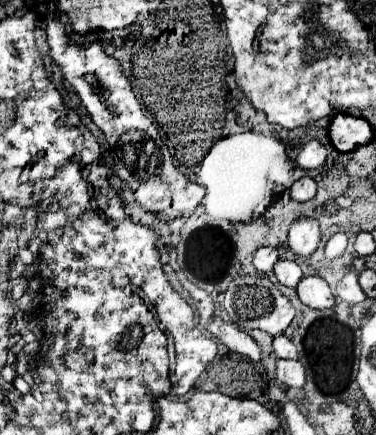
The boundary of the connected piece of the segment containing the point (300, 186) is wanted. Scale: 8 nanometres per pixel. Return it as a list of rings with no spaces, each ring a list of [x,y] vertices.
[[[304,176],[300,180],[296,180],[290,188],[290,194],[296,202],[306,202],[312,200],[316,196],[316,180],[310,176]]]

